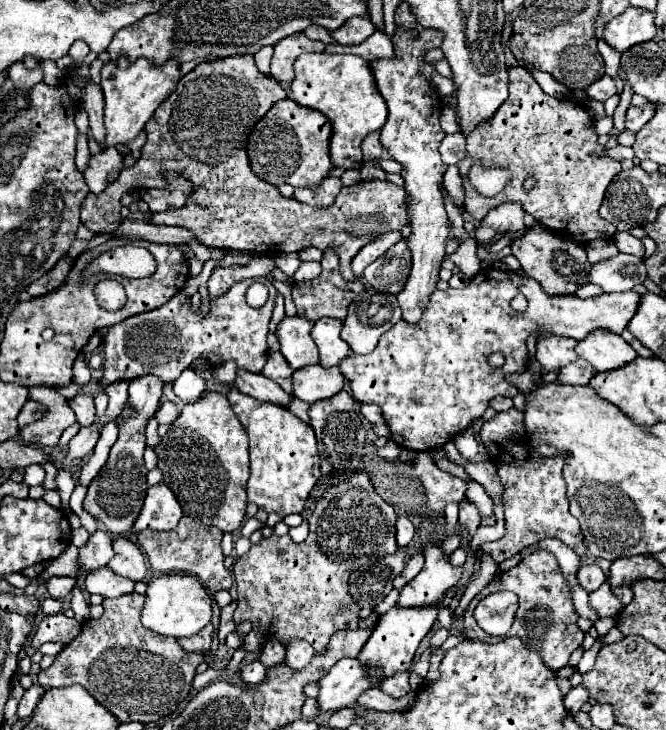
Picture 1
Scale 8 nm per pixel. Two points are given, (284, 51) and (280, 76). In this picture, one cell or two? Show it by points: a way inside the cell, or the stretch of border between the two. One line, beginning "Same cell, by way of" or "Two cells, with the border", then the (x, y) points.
Same cell, by way of (284, 63)

